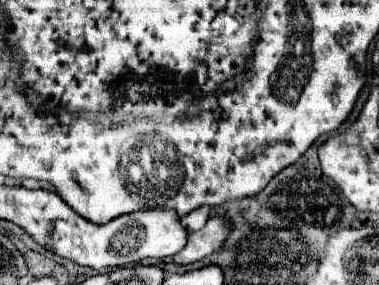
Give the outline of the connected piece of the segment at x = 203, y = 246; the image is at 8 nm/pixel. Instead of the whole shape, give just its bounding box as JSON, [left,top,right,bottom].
[172,217,230,263]

